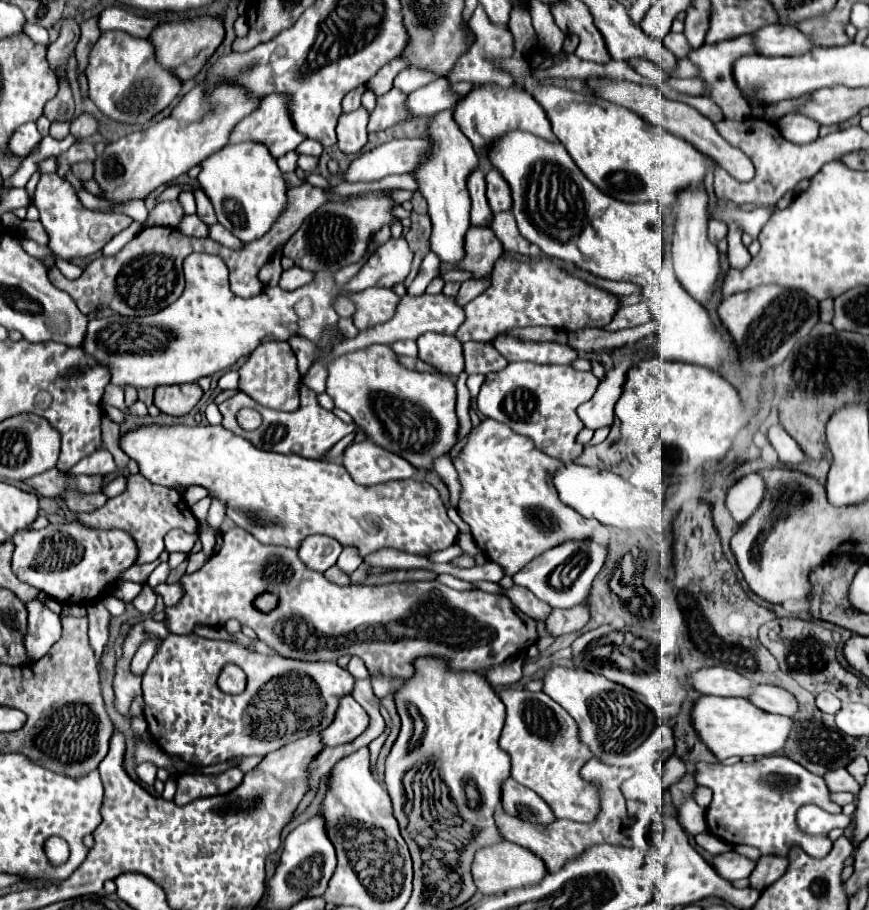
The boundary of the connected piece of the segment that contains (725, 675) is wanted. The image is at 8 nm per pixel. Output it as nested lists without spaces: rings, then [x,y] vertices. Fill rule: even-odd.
[[[704,667],[688,675],[688,685],[702,695],[720,695],[720,697],[746,697],[754,687],[750,679],[744,679],[740,673],[724,667]]]

